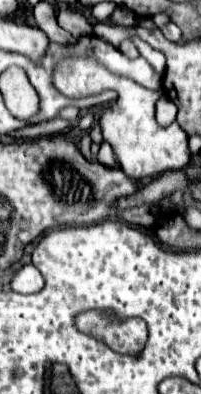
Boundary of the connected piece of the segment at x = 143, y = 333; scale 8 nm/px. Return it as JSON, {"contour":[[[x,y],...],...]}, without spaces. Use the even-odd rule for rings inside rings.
{"contour":[[[97,311],[79,315],[77,327],[81,331],[93,331],[103,339],[115,353],[139,355],[147,341],[147,325],[143,319],[131,319],[127,323],[107,323]]]}

